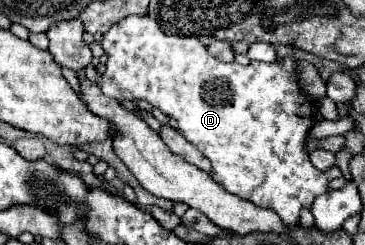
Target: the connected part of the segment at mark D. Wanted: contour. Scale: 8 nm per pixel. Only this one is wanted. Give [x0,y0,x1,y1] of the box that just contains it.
[100,16,342,228]

